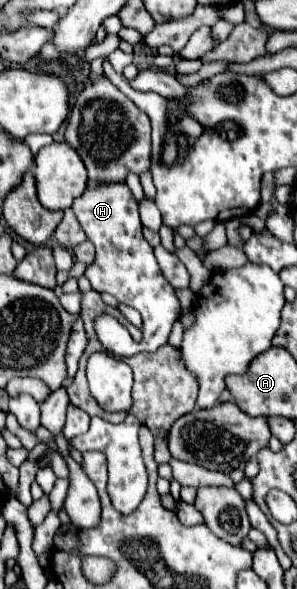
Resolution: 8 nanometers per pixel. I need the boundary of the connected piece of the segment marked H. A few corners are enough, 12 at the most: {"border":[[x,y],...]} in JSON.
{"border":[[126,183],[72,209],[96,247],[94,291],[142,315],[136,351],[168,343],[180,301],[138,231]]}

